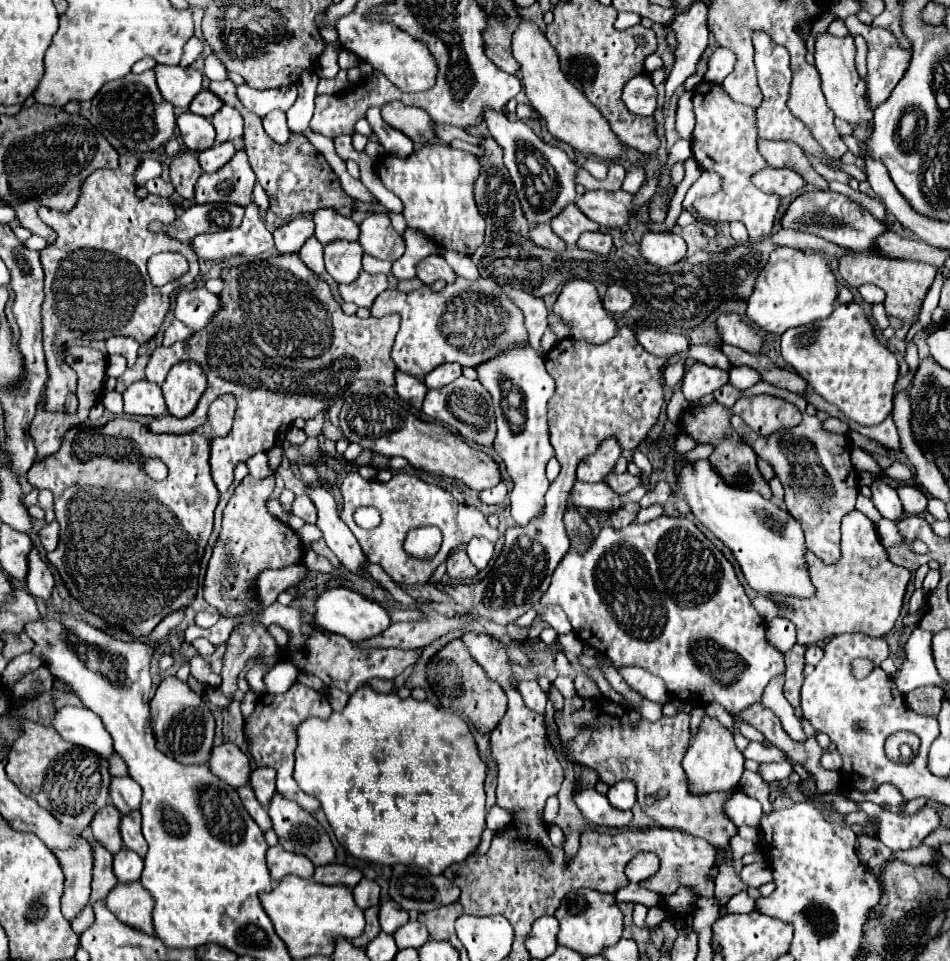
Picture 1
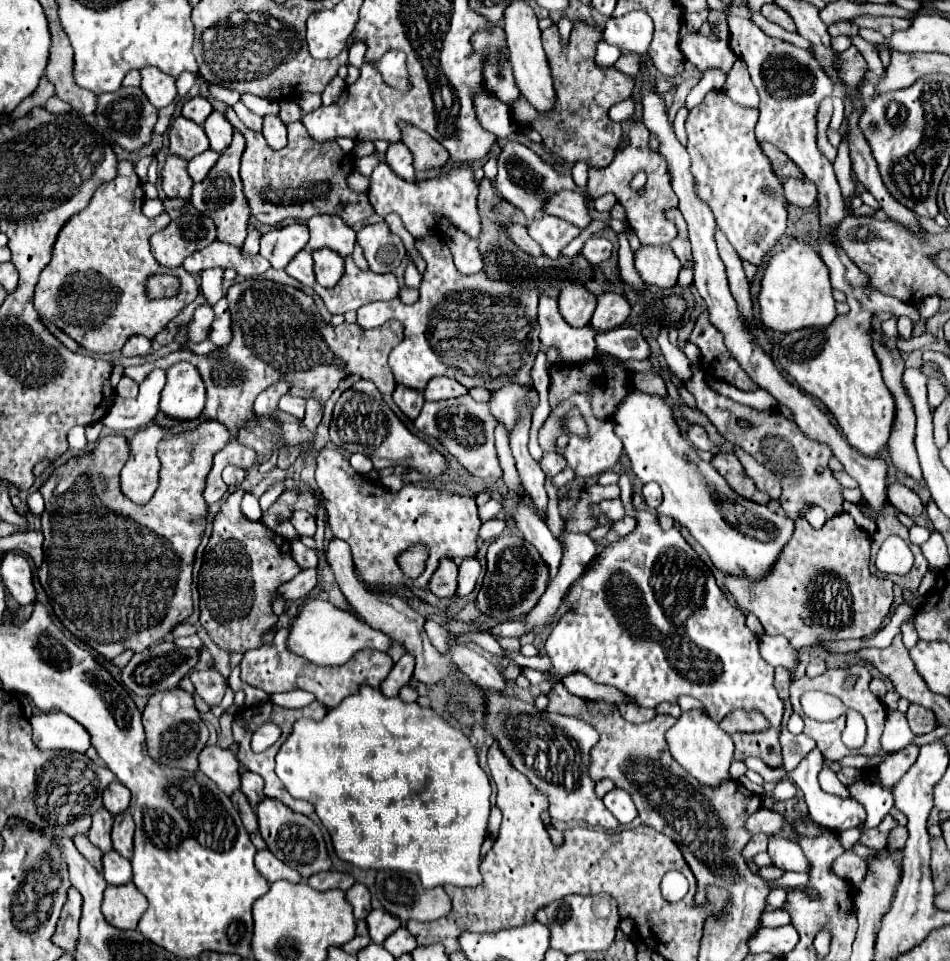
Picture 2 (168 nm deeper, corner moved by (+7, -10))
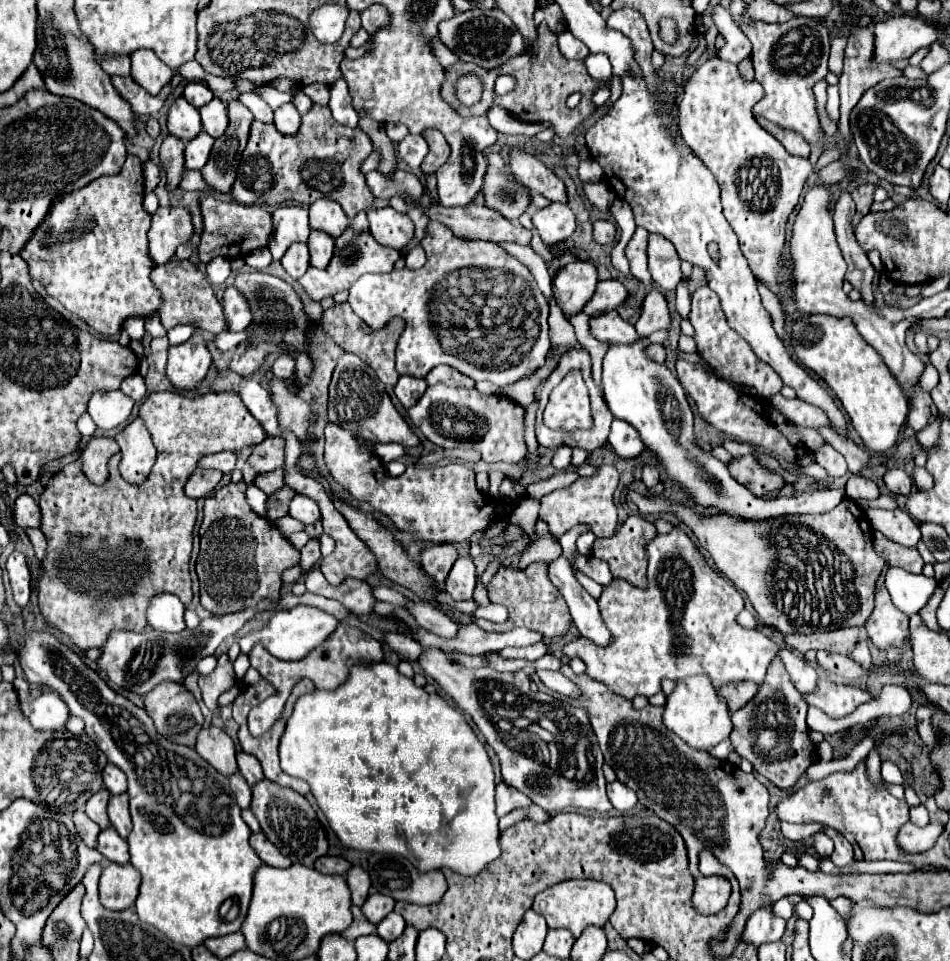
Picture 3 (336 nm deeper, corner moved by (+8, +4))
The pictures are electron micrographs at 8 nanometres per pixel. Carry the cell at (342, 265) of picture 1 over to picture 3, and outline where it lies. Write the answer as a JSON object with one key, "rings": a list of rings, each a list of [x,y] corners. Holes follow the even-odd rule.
{"rings":[[[311,231],[307,245],[311,251],[311,265],[317,269],[325,269],[333,257],[333,247],[335,247],[333,237],[323,231]]]}

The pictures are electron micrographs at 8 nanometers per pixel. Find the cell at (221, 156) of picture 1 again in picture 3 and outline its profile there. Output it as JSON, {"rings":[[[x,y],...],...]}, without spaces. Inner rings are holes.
{"rings":[[[199,133],[195,139],[187,141],[185,147],[185,169],[201,169],[211,153],[213,139],[207,133]]]}

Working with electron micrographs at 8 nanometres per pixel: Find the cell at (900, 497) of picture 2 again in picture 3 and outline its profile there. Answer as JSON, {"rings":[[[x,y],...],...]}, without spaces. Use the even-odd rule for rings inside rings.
{"rings":[[[889,469],[883,479],[885,479],[887,489],[895,495],[909,495],[913,489],[913,481],[903,469]]]}

